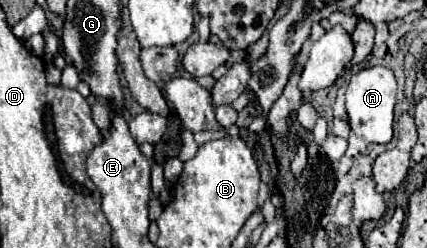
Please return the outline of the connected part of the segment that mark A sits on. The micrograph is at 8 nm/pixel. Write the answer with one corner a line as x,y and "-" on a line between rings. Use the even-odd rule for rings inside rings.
371,66
355,72
347,86
347,120
351,130
375,144
387,144
393,138
393,108
395,108
395,92
397,82
389,68
385,66

